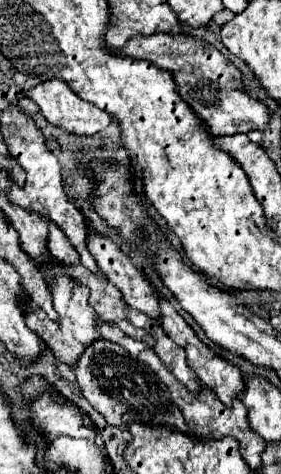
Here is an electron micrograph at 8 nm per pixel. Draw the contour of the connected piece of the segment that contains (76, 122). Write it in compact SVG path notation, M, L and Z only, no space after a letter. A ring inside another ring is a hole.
M52 79L52 81L44 81L44 83L36 85L34 89L28 91L28 97L30 97L34 103L38 103L38 107L40 107L40 111L42 111L42 115L46 117L48 123L52 123L52 125L56 125L56 127L60 127L60 129L64 129L64 131L68 131L68 133L72 133L72 135L94 135L94 133L100 133L100 131L104 131L104 129L110 125L110 121L112 121L112 117L110 117L106 111L98 109L96 105L90 105L90 103L82 101L68 85L66 85L64 81L60 81L60 79Z

